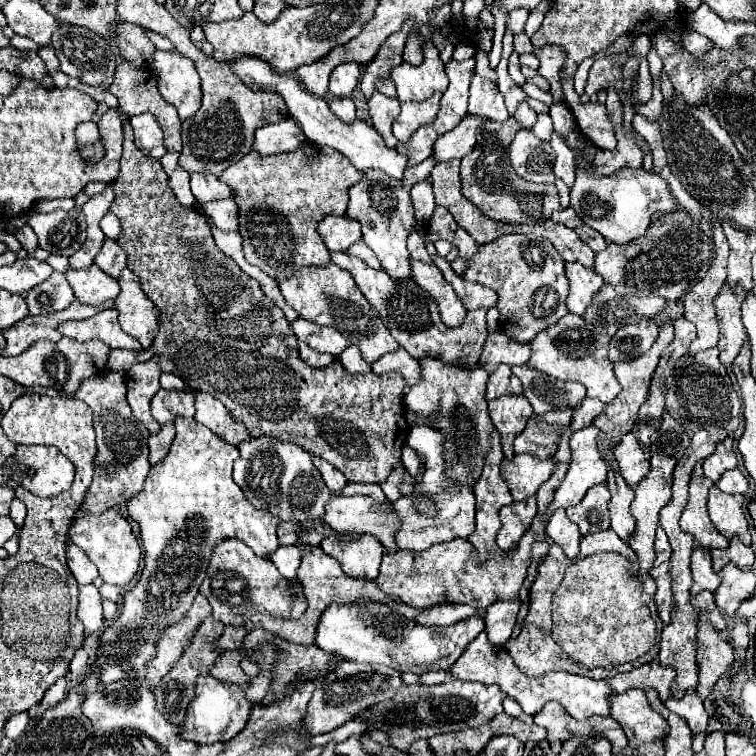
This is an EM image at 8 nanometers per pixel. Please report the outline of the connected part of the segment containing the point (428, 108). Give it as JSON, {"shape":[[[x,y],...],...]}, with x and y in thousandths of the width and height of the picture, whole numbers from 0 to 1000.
{"shape":[[[585,123],[571,126],[569,131],[558,136],[532,136],[532,147],[524,155],[521,168],[519,168],[526,187],[540,187],[553,168],[566,165],[577,157],[577,149],[582,144],[582,128]]]}

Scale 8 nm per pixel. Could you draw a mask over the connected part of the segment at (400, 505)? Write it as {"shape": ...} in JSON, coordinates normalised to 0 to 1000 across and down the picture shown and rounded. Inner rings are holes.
{"shape":[[[548,562],[542,567],[542,575],[537,581],[537,586],[553,597],[563,602],[563,623],[561,623],[561,634],[556,642],[550,642],[548,655],[545,657],[529,657],[526,663],[519,665],[521,676],[526,679],[529,687],[529,700],[524,705],[524,721],[529,726],[542,726],[542,729],[561,729],[563,724],[574,721],[574,718],[590,718],[606,710],[619,710],[627,702],[627,652],[619,644],[608,644],[608,642],[598,642],[595,634],[587,631],[587,607],[585,607],[585,573],[574,570],[571,565],[563,562]],[[550,655],[563,655],[571,657],[577,671],[579,671],[579,681],[571,687],[563,687],[558,681],[553,681],[548,676],[548,660]]]}

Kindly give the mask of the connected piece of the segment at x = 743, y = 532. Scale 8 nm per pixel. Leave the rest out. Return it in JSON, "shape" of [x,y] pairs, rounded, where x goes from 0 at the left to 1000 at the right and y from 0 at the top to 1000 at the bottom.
{"shape":[[[947,644],[939,647],[937,655],[937,681],[944,697],[966,716],[968,710],[976,710],[984,721],[992,718],[992,702],[989,702],[989,689],[984,681],[984,655],[971,652],[955,652]]]}

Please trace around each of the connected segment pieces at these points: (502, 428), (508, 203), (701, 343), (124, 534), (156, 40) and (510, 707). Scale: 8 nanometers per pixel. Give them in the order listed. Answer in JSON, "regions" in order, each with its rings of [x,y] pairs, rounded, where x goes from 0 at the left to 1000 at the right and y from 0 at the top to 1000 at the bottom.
{"regions":[[[[667,522],[661,528],[648,530],[646,541],[648,541],[648,554],[653,560],[653,567],[661,573],[667,604],[675,607],[680,602],[677,586],[683,575],[696,565],[696,557],[704,549],[704,538],[693,528],[693,522]]],[[[680,155],[667,163],[643,160],[632,171],[632,187],[608,216],[608,237],[611,237],[611,258],[627,269],[643,287],[656,290],[661,295],[696,295],[712,298],[728,290],[733,279],[741,279],[738,253],[733,245],[706,245],[677,229],[672,213],[672,194],[683,179],[683,173],[693,171]]],[[[942,295],[942,319],[944,319],[944,343],[939,348],[937,361],[913,380],[913,385],[905,393],[905,406],[907,406],[907,419],[923,433],[923,446],[915,451],[913,456],[913,467],[923,467],[931,462],[939,462],[950,454],[950,425],[947,425],[947,414],[944,414],[944,390],[950,390],[955,374],[960,372],[960,343],[963,343],[963,321],[960,321],[960,311],[955,308],[952,295]]],[[[103,676],[90,702],[90,710],[130,750],[130,758],[138,766],[138,771],[164,776],[180,761],[185,747],[185,721],[175,705],[172,692],[156,676],[140,676],[135,681],[114,681],[111,676]]],[[[190,38],[190,41],[193,41],[193,49],[204,57],[206,65],[214,65],[214,67],[228,67],[228,65],[230,65],[230,60],[225,57],[225,52],[220,52],[220,49],[214,49],[214,46],[198,41],[198,38]]],[[[669,922],[669,925],[667,925],[667,943],[672,943],[675,948],[683,948],[683,951],[688,951],[688,954],[698,956],[698,959],[704,959],[704,956],[706,956],[706,954],[704,954],[704,948],[701,948],[701,946],[696,946],[696,943],[685,935],[685,930],[680,930],[680,925],[675,925],[675,922]]]]}

